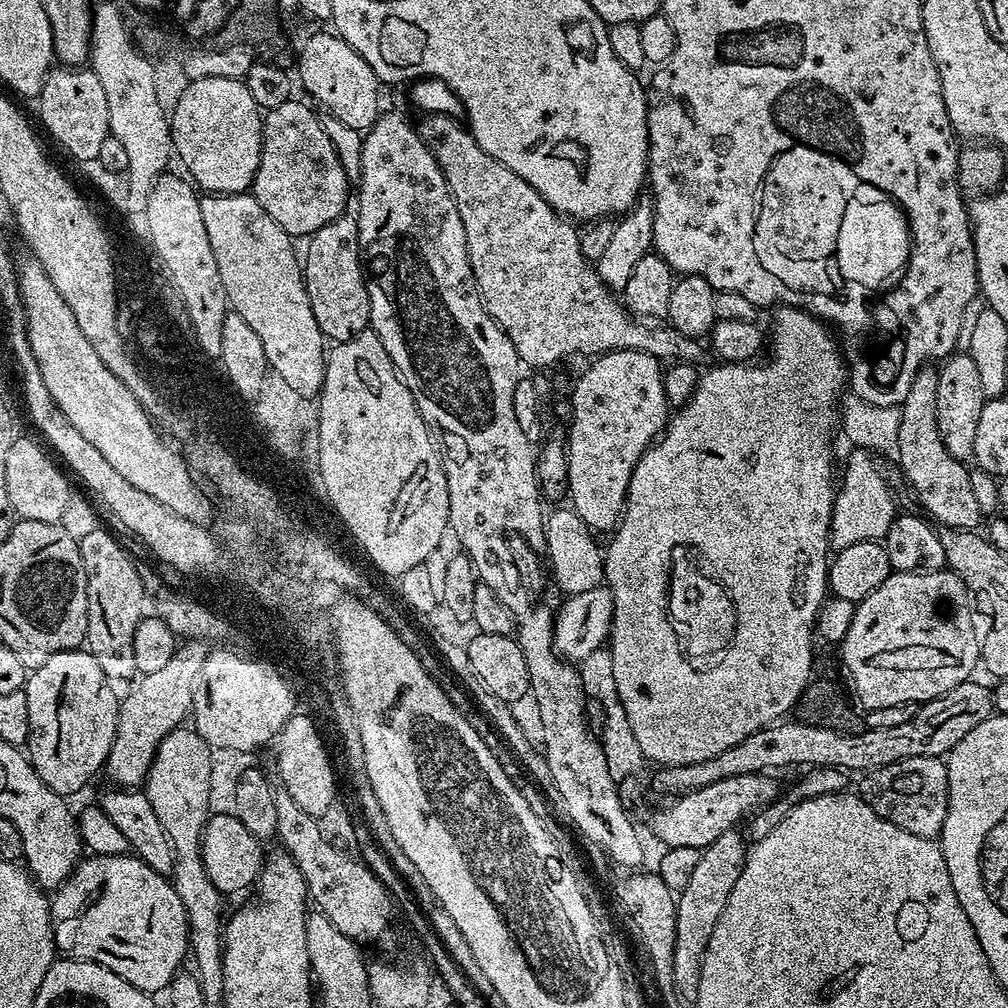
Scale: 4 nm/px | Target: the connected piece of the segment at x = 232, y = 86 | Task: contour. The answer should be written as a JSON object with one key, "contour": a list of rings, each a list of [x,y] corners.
{"contour":[[[204,76],[185,83],[184,86],[176,105],[170,108],[172,146],[178,160],[180,156],[181,162],[184,163],[183,171],[197,189],[208,194],[248,192],[260,161],[262,109],[254,102],[254,98],[250,98],[250,90],[245,86],[243,79]]]}

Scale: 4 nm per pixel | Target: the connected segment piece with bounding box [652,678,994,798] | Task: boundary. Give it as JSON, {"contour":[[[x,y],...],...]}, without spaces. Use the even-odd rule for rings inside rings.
{"contour":[[[969,678],[954,686],[954,690],[919,705],[910,722],[885,728],[865,727],[864,732],[839,732],[803,722],[777,722],[750,734],[738,746],[732,746],[730,750],[709,760],[697,764],[661,767],[657,771],[660,773],[652,780],[652,788],[658,795],[668,796],[664,798],[679,798],[687,792],[722,782],[722,778],[734,778],[742,774],[768,774],[776,770],[772,768],[788,768],[791,764],[843,768],[852,774],[863,774],[915,756],[943,757],[951,752],[958,741],[966,738],[966,734],[970,734],[978,722],[988,719],[993,712],[992,688],[979,684],[976,678]]]}

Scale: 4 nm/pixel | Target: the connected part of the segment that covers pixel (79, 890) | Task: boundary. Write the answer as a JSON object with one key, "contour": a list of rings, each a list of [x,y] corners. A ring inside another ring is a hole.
{"contour":[[[135,854],[93,856],[81,859],[74,871],[55,889],[50,900],[52,940],[57,953],[70,960],[89,960],[114,970],[130,986],[149,994],[163,993],[181,971],[180,964],[189,955],[188,915],[178,898],[176,885],[168,876],[160,876]]]}

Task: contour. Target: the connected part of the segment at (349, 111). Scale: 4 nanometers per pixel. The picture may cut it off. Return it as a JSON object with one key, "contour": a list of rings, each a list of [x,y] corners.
{"contour":[[[327,31],[314,33],[300,48],[300,56],[298,52],[299,87],[301,84],[321,104],[319,107],[325,112],[334,114],[334,118],[338,118],[338,122],[346,122],[346,126],[357,130],[367,130],[371,128],[376,117],[382,112],[382,107],[380,108],[382,81],[374,74],[374,70],[370,70],[366,58],[362,58],[362,54],[358,54],[358,50],[354,50],[354,46],[347,44],[342,37],[336,35],[335,31]]]}

